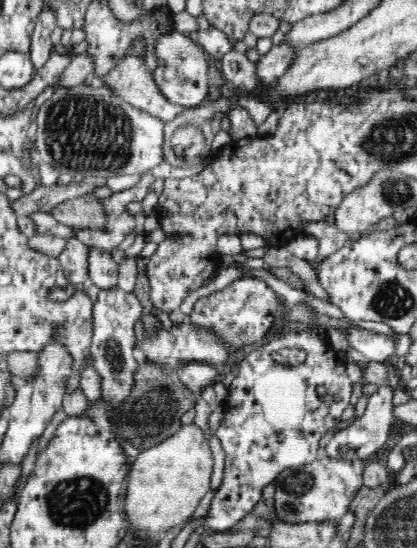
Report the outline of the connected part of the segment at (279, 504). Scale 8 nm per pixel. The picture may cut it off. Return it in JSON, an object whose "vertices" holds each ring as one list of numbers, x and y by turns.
{"vertices":[[324,454,301,468,286,468,274,480,274,508,284,520,324,522,339,520,348,512,356,493,364,488,364,460,333,459]]}

